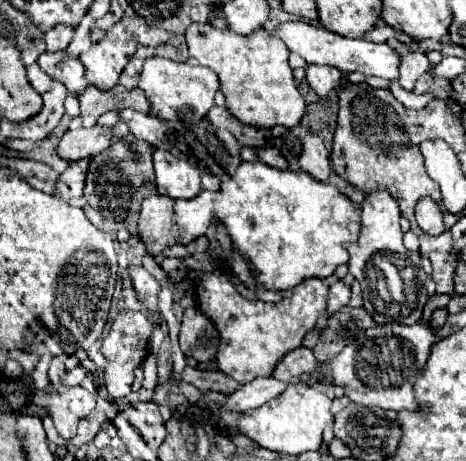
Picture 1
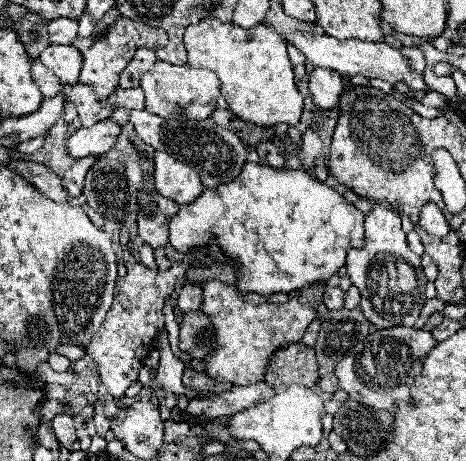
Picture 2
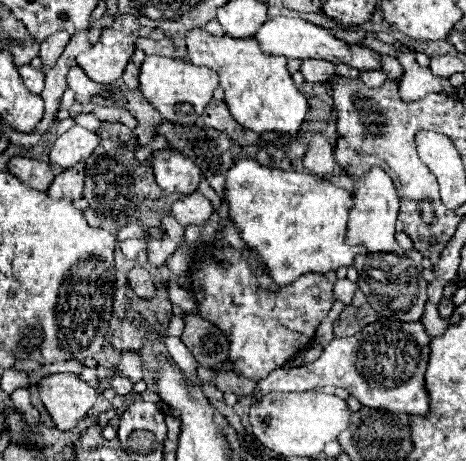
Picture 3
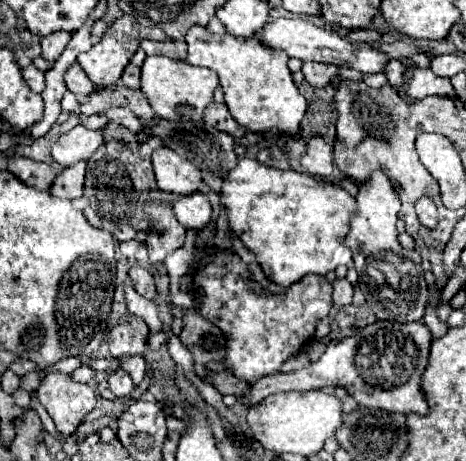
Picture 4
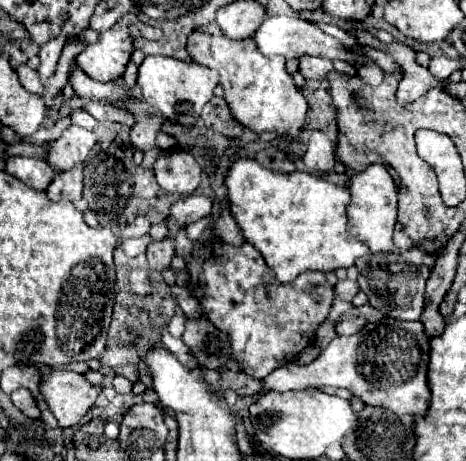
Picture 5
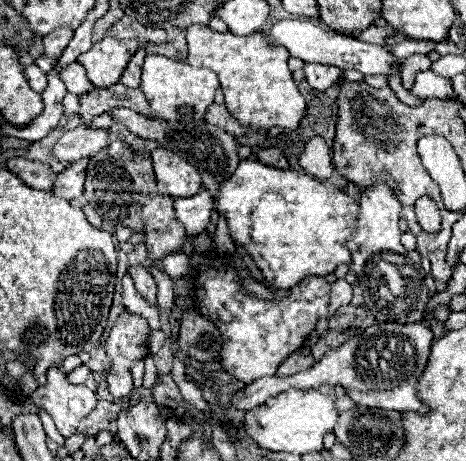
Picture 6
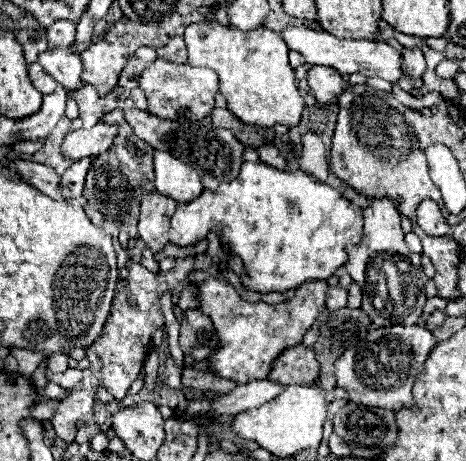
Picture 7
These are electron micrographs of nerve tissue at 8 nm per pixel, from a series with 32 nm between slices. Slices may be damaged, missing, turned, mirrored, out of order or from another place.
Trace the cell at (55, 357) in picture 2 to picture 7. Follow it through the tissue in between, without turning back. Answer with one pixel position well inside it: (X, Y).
(59, 363)

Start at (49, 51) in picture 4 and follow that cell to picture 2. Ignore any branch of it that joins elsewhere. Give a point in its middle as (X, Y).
(62, 30)

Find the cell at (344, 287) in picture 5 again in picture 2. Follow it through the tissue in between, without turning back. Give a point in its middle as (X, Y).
(334, 297)

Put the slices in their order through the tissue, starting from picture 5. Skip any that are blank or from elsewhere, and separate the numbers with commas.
5, 3, 4, 6, 1, 7, 2

